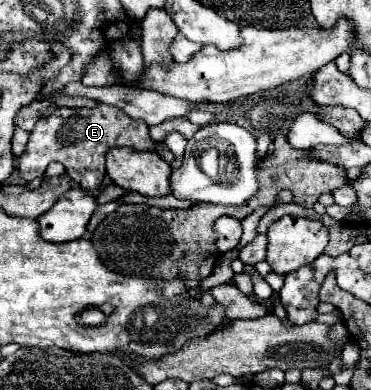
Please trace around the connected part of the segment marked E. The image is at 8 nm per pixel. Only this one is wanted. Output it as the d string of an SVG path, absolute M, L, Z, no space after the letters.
M98 104L96 108L56 108L50 116L40 118L30 132L30 140L20 158L16 158L16 170L24 182L32 182L42 176L50 162L62 162L68 176L86 192L98 194L106 172L106 154L110 148L132 148L138 152L154 150L156 144L148 134L146 122L138 122L126 116L116 106Z

